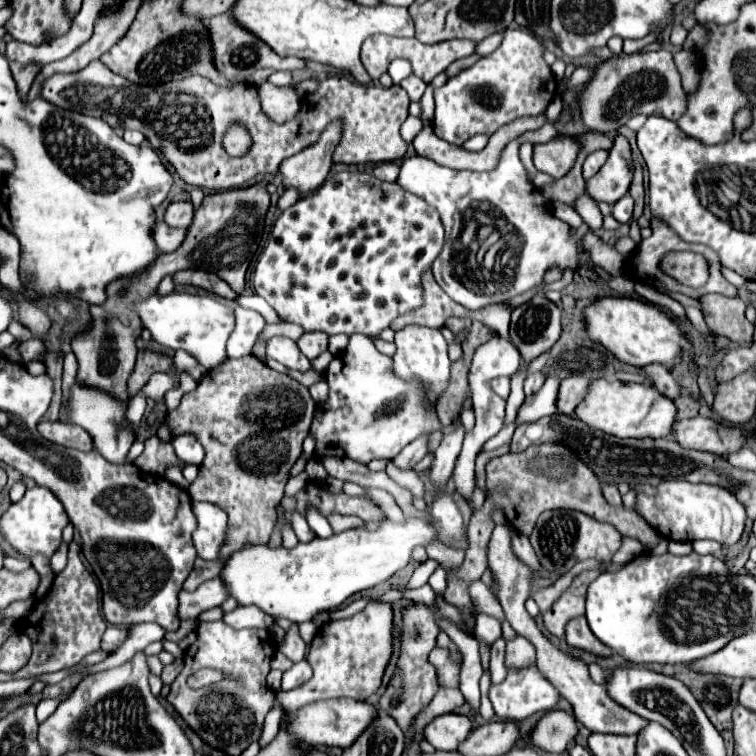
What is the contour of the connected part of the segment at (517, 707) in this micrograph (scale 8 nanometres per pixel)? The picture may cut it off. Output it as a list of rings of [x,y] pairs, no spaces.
[[[531,666],[527,670],[509,670],[503,684],[491,686],[489,698],[499,718],[525,720],[535,712],[555,708],[559,692],[537,666]]]

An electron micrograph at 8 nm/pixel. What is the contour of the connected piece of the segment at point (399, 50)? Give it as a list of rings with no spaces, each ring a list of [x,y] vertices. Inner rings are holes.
[[[373,34],[367,40],[373,40],[373,80],[379,80],[381,74],[387,72],[387,66],[391,60],[395,58],[407,58],[413,66],[413,74],[423,78],[427,84],[439,74],[445,72],[447,66],[463,56],[471,56],[475,52],[477,42],[473,40],[447,40],[447,42],[439,42],[439,44],[423,44],[417,38],[389,38],[383,34]]]

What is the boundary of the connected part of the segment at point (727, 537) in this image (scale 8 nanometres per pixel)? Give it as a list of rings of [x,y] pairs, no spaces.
[[[669,480],[659,486],[639,484],[633,486],[639,492],[637,510],[639,514],[665,538],[669,540],[717,540],[721,544],[735,544],[741,538],[745,526],[745,508],[739,504],[735,494],[729,488],[715,484],[691,484],[685,480]]]

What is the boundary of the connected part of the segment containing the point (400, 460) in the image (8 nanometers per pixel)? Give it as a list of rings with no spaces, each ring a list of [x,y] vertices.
[[[427,436],[411,442],[409,446],[405,446],[395,458],[393,458],[393,464],[401,470],[411,470],[423,456],[427,454]]]

